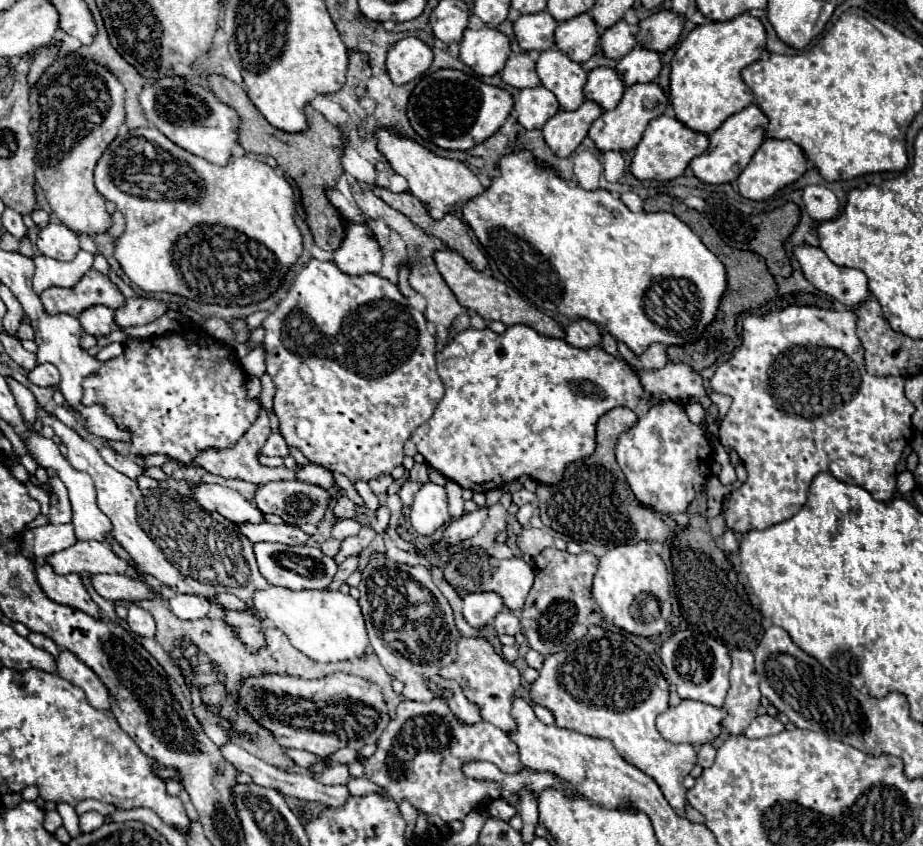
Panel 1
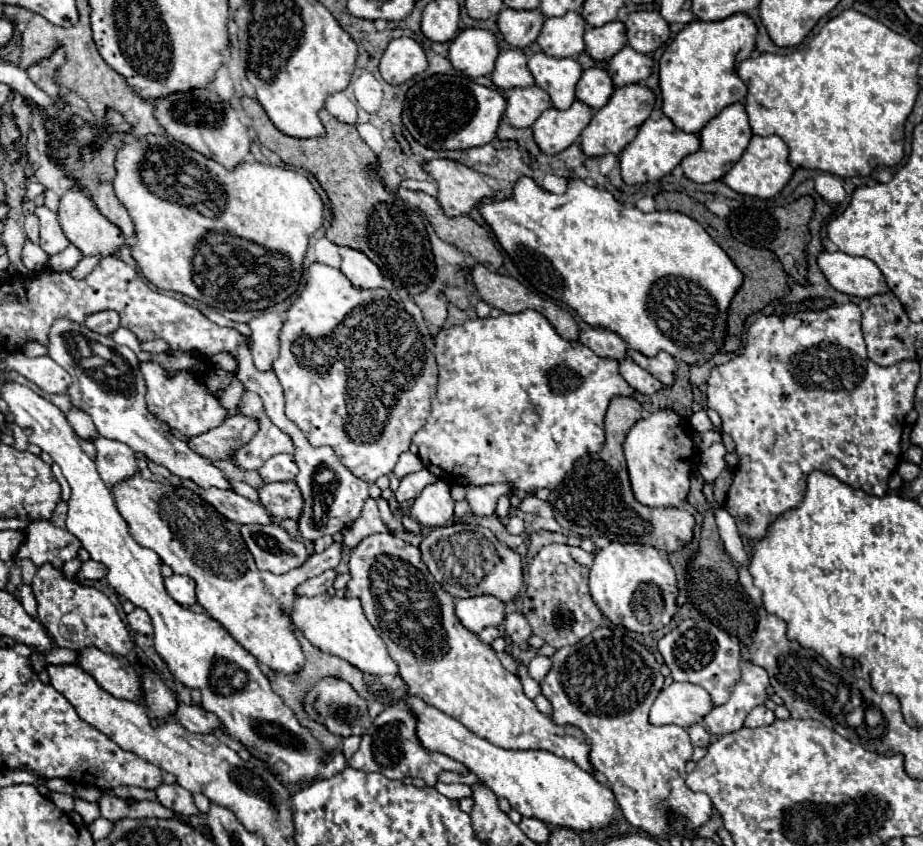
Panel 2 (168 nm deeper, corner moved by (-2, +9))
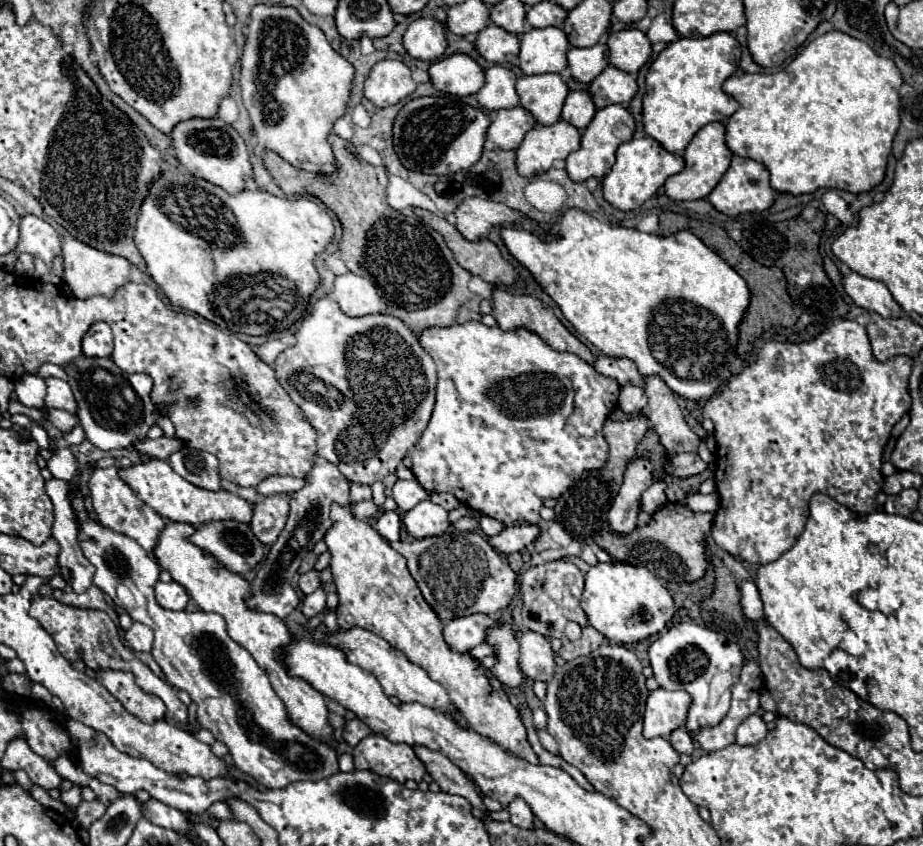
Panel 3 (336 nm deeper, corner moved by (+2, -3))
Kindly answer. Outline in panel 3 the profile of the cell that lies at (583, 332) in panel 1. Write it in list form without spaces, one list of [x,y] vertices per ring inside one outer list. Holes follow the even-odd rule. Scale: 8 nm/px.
[[[602,355],[596,359],[594,369],[604,377],[616,379],[620,387],[624,387],[624,385],[644,387],[644,377],[640,375],[638,367],[630,359],[614,359],[614,357]]]

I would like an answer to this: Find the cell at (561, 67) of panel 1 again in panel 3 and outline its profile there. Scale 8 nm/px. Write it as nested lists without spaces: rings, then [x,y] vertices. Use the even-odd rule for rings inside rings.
[[[556,73],[524,75],[516,83],[520,105],[540,123],[554,125],[560,119],[568,87]]]

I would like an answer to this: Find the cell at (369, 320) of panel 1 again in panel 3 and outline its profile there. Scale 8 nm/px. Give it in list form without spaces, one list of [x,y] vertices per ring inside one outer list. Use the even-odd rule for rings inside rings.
[[[328,297],[312,305],[310,317],[302,319],[296,339],[298,343],[276,359],[274,371],[290,399],[316,429],[318,457],[336,465],[352,483],[372,485],[374,481],[382,481],[396,471],[396,465],[414,447],[430,421],[436,389],[436,365],[432,357],[420,347],[404,321],[384,313],[348,317]]]

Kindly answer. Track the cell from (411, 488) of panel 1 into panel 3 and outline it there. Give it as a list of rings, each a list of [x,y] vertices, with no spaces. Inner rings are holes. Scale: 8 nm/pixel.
[[[384,511],[376,521],[376,531],[390,543],[400,539],[400,517],[396,511]]]

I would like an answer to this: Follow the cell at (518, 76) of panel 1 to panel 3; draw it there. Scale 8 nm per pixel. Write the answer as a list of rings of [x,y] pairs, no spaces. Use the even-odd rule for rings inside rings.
[[[494,65],[494,67],[486,69],[484,85],[476,93],[480,107],[484,107],[488,111],[516,107],[520,99],[514,91],[514,83],[516,83],[516,75],[510,69],[502,67],[502,65]]]

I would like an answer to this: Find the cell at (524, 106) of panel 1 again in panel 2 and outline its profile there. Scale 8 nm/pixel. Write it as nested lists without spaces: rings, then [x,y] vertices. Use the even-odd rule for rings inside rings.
[[[538,85],[526,89],[510,89],[506,93],[506,121],[514,127],[532,127],[532,123],[540,117],[542,111],[552,107],[550,95]]]

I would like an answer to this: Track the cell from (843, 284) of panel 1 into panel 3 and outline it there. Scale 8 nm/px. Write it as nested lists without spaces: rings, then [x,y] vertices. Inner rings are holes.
[[[852,271],[844,277],[844,287],[846,287],[846,293],[854,299],[854,303],[868,311],[874,311],[874,313],[878,313],[882,317],[890,317],[890,319],[906,315],[904,309],[894,301],[892,293],[888,291],[888,287],[882,281],[868,279],[868,277],[862,277]]]

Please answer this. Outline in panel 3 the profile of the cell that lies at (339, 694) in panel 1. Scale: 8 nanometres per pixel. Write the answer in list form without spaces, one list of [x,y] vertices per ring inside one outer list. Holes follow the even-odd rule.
[[[352,719],[352,721],[348,721],[346,725],[344,725],[344,741],[350,745],[350,747],[354,747],[354,745],[358,745],[364,737],[368,737],[372,731],[370,731],[370,727],[368,725],[364,725],[362,721],[358,721],[358,719]]]

